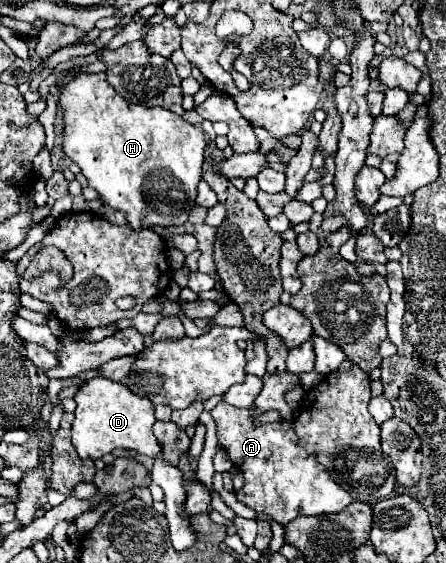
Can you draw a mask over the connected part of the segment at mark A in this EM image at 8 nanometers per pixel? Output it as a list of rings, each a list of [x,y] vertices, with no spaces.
[[[219,403],[211,411],[217,423],[217,437],[231,461],[243,469],[245,485],[235,493],[237,501],[257,513],[265,513],[287,525],[301,515],[329,515],[343,511],[353,499],[305,449],[299,449],[291,423],[267,423],[253,427],[251,409],[231,409]]]

